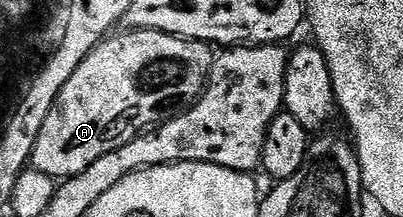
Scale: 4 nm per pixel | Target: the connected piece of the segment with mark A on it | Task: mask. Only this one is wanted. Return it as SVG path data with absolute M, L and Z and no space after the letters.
M123 30L120 36L112 35L96 45L84 61L74 70L73 76L65 82L48 118L33 146L30 167L41 174L56 178L66 178L81 174L101 154L125 146L134 136L154 129L172 114L186 109L203 95L207 80L211 77L213 63L212 45L199 40L183 40L180 36L170 36L153 30Z

